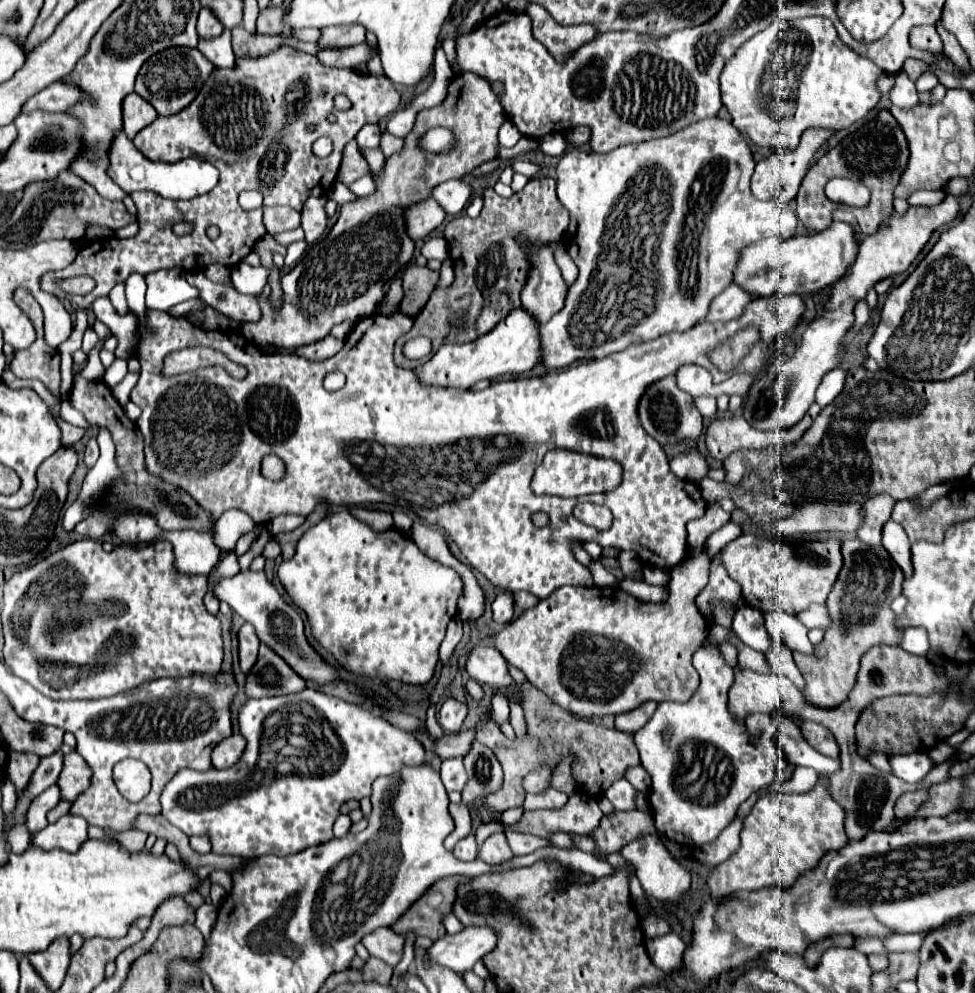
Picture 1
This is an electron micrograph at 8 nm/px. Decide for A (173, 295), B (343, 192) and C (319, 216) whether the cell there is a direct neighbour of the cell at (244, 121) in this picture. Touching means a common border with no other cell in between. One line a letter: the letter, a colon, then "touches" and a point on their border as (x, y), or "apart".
A: touches (167, 268)
B: touches (330, 186)
C: touches (310, 196)

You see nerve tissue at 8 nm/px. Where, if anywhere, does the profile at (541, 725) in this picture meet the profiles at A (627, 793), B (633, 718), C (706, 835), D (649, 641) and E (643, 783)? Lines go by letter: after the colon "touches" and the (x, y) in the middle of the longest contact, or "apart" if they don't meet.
A: touches (611, 785)
B: touches (623, 731)
C: touches (637, 748)
D: touches (560, 706)
E: touches (630, 767)

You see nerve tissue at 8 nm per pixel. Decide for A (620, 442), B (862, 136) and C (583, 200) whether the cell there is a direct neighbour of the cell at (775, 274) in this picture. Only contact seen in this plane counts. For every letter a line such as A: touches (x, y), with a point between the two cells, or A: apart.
A: touches (778, 293)
B: touches (822, 230)
C: touches (746, 246)

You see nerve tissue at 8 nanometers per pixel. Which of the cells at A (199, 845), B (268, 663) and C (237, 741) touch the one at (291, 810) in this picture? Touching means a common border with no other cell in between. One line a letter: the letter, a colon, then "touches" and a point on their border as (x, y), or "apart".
A: touches (205, 836)
B: touches (277, 695)
C: touches (238, 758)

